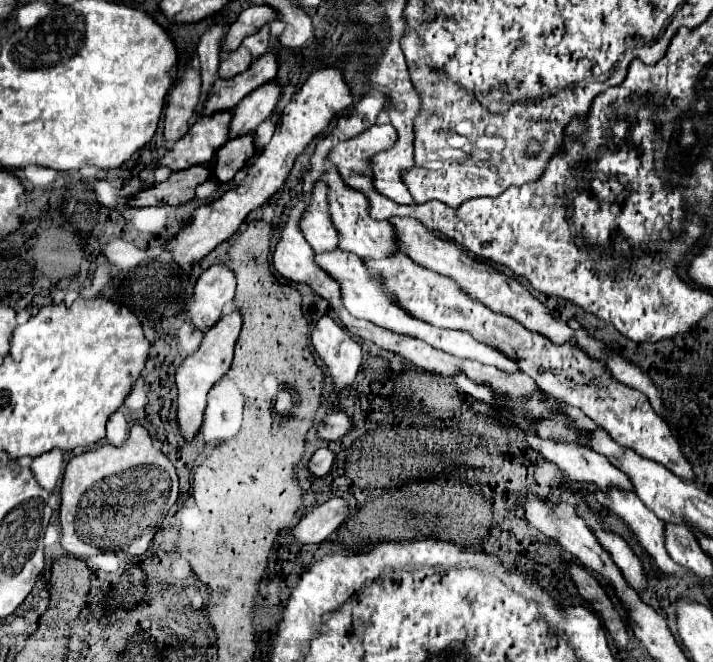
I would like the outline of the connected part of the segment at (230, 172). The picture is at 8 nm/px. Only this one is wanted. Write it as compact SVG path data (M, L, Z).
M253 135L237 137L227 141L219 151L217 151L217 163L211 165L213 169L213 179L219 181L229 181L237 173L237 169L243 169L249 159L255 155L255 139Z

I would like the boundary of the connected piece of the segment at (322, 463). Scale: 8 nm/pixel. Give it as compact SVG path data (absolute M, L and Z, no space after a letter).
M321 447L321 449L317 449L317 451L315 451L315 455L311 457L309 469L311 469L311 473L313 473L313 475L323 477L323 475L327 475L327 473L331 471L331 467L333 467L335 459L337 459L335 451L331 451L331 449L327 449L327 447Z

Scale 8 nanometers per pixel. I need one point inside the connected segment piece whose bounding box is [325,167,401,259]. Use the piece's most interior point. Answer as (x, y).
(367, 237)

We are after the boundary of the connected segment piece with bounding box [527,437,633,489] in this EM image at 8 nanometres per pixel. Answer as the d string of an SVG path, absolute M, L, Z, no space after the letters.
M527 437L531 447L539 451L547 461L555 463L571 481L591 481L599 489L633 489L629 485L629 477L621 473L615 465L609 465L605 457L593 453L593 449L585 449L569 443L555 443L551 439Z

